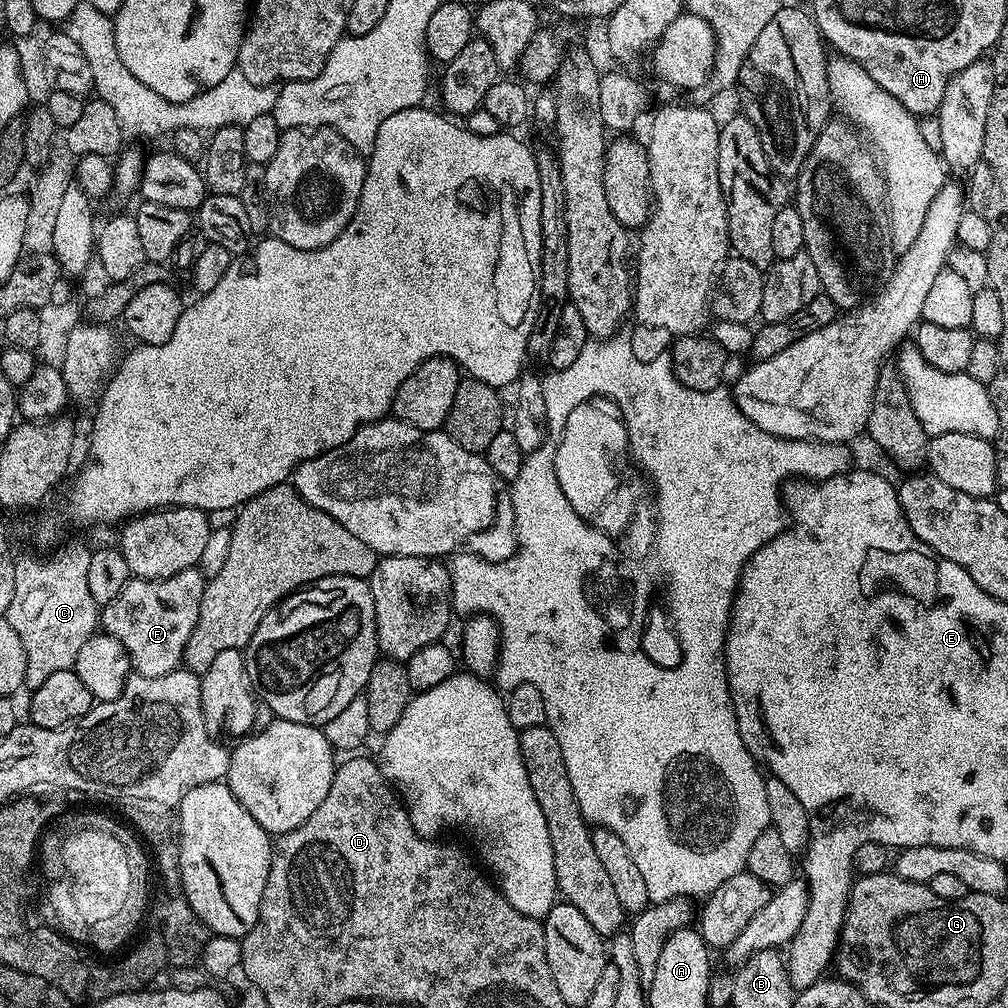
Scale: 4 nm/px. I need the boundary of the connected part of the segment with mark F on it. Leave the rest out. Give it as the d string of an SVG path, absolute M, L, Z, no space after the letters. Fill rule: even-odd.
M199 567L187 568L178 574L174 574L170 578L162 578L161 580L137 580L135 578L128 581L126 586L122 586L122 592L109 604L103 605L98 612L98 624L107 635L118 638L118 642L122 642L122 646L128 651L128 657L132 663L132 672L137 676L145 676L146 678L158 678L176 671L181 667L184 659L184 651L186 650L186 642L190 642L190 634L194 634L194 626L198 622L198 610L202 606L202 594L204 593L204 585L206 577Z

